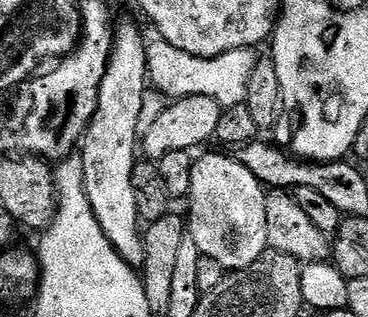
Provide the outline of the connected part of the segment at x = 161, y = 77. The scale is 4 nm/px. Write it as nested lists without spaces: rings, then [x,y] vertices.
[[[154,39],[148,45],[146,66],[148,68],[148,83],[156,91],[169,94],[173,84],[178,88],[181,96],[213,96],[222,106],[222,109],[235,106],[245,99],[245,88],[249,84],[249,76],[253,67],[257,65],[259,56],[252,48],[231,50],[227,54],[219,54],[215,58],[199,58],[195,54],[187,54],[166,40]]]

